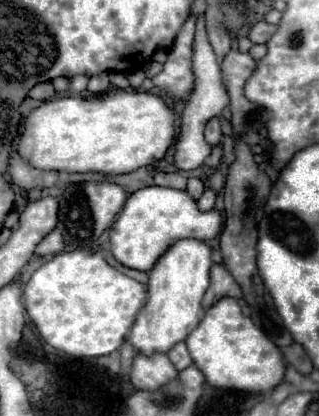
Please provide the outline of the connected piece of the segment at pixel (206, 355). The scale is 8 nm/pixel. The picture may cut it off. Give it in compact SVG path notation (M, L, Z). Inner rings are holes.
M223 297L215 301L201 323L187 335L185 345L193 359L193 365L205 375L207 383L219 389L237 389L249 393L269 393L281 381L285 363L275 343L243 315L237 299Z

